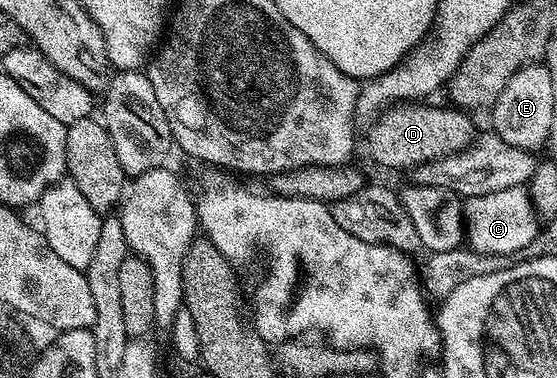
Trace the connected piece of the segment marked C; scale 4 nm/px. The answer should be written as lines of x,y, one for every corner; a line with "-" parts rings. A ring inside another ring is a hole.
526,186
504,188
504,192
492,192
484,196
467,198
464,202
464,234
469,249
476,253
514,253
536,240
540,231
540,219
530,199

